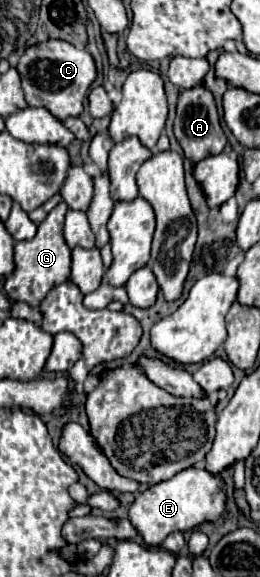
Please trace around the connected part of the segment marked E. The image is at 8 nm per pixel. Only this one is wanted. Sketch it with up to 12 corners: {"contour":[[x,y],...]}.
{"contour":[[184,468],[140,492],[128,518],[148,546],[216,522],[224,480]]}

